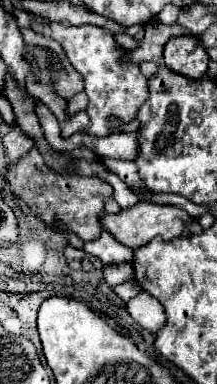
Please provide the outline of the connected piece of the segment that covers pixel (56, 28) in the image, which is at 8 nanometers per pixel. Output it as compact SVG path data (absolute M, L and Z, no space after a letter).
M45 19L43 25L33 23L31 29L35 33L41 33L45 37L55 39L65 55L71 59L71 65L83 75L85 81L85 93L89 97L89 125L83 127L87 135L93 137L107 137L111 133L117 133L117 125L111 123L111 119L119 123L131 123L137 115L137 109L141 103L149 99L149 85L147 77L139 71L139 63L129 63L123 61L123 57L129 55L127 49L123 49L115 39L109 29L95 27L95 25L63 25L59 21L49 21Z

